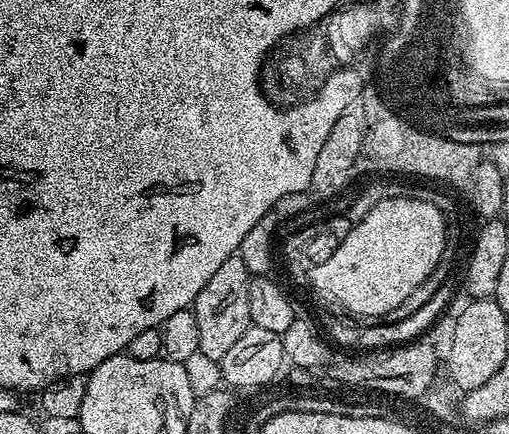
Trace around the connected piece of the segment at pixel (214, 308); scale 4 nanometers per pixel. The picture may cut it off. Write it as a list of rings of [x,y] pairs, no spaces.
[[[238,254],[220,262],[220,270],[208,278],[204,290],[193,302],[196,322],[200,329],[200,352],[205,357],[221,362],[228,349],[252,327],[248,310],[248,286],[252,275]]]

